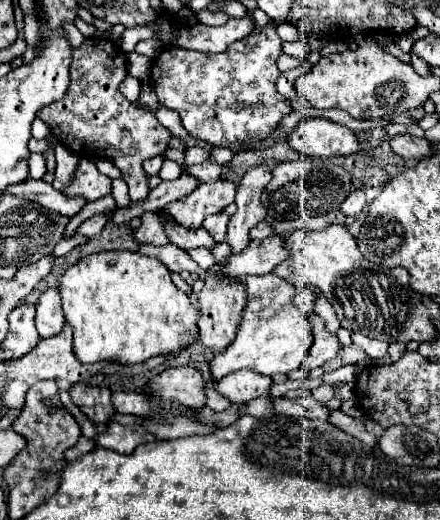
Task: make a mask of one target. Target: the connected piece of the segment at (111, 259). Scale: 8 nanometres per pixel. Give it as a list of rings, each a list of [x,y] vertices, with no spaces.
[[[132,250],[84,256],[60,276],[66,322],[74,328],[74,354],[84,364],[118,360],[138,364],[158,354],[192,346],[198,336],[198,310],[170,280],[170,270],[156,258]]]

